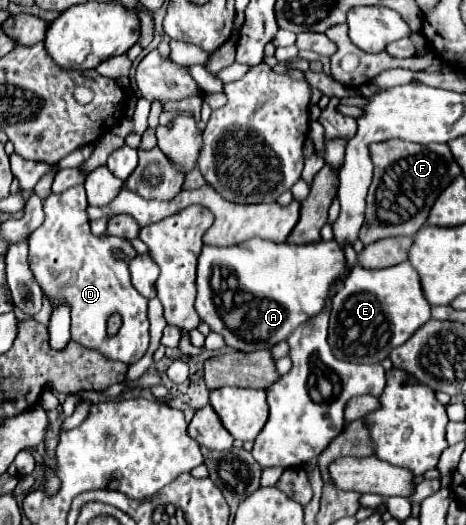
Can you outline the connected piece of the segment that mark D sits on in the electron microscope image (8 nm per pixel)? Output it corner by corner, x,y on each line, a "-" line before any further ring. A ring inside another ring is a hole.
75,185
59,195
49,195
43,203
45,221
31,233
29,241
29,261
35,281
41,285
43,293
49,297
51,307
67,305
71,307
71,339
91,347
101,349
105,357
135,363
149,347
149,319
147,319
147,299
131,285
129,261
137,255
133,245
116,236
95,237
89,231
87,221
87,199
83,185
-
111,247
119,247
127,259
115,261
111,257
-
119,313
123,325
113,339
107,339
105,327
109,315

